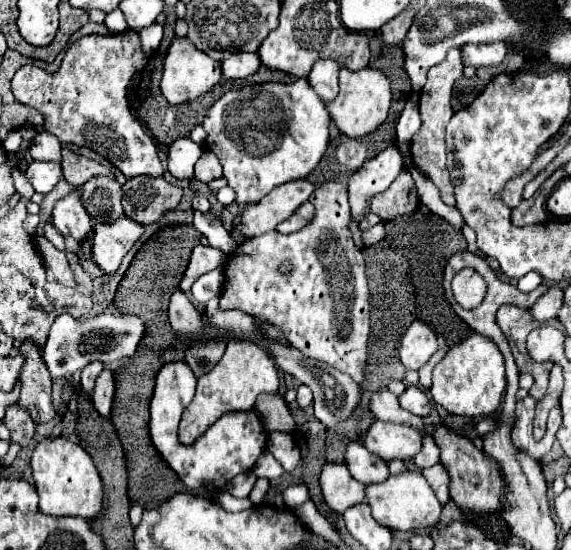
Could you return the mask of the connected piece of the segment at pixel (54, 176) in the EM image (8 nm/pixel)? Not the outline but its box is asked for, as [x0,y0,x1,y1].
[26,161,62,195]

